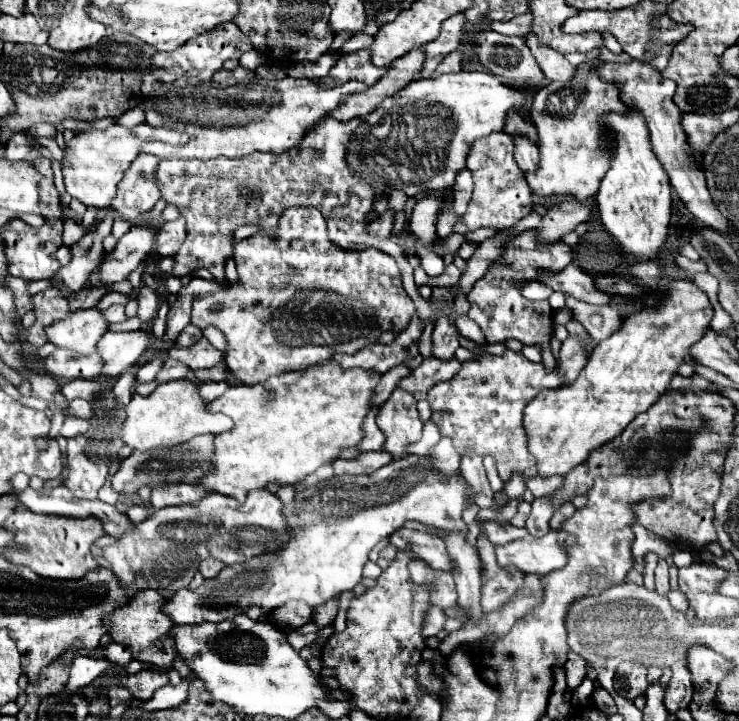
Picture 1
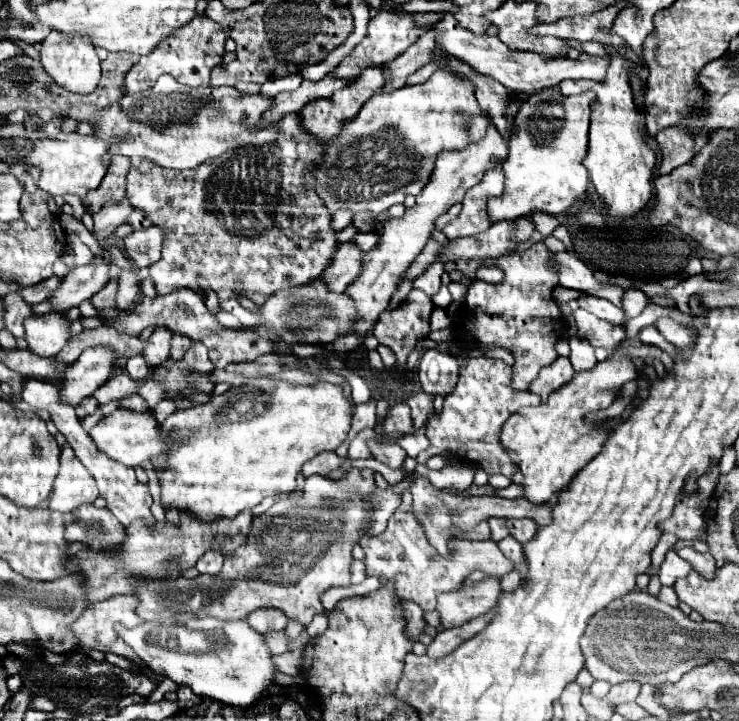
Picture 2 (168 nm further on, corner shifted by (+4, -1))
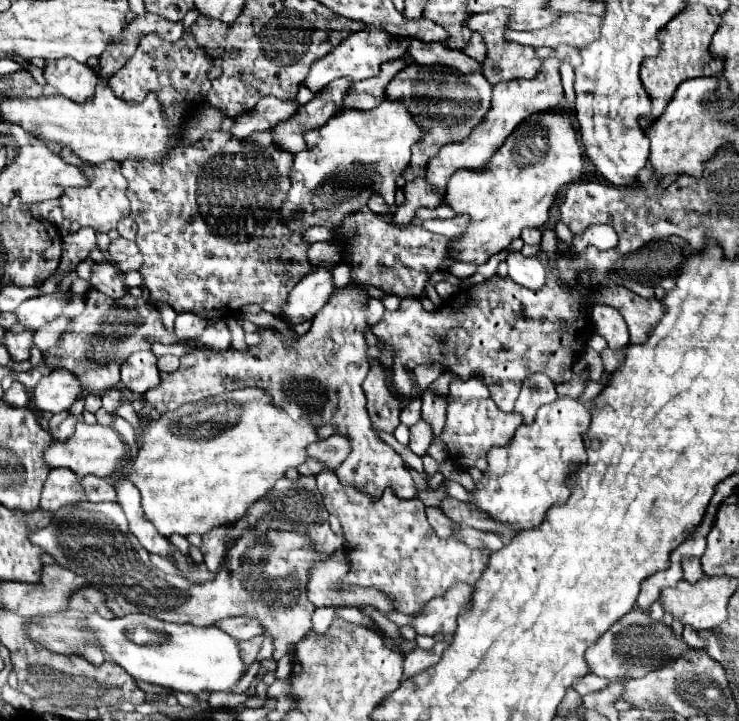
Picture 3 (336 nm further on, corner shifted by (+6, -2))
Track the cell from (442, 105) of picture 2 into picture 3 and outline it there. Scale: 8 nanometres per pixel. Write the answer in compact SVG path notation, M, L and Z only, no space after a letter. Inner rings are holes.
M383 99L383 103L371 111L339 111L323 127L305 131L303 137L307 149L293 155L289 173L291 189L287 193L287 201L279 209L279 221L291 231L303 231L309 227L309 223L341 223L341 219L359 211L359 207L365 207L371 193L381 193L387 205L393 205L397 189L395 179L407 169L411 147L421 139L421 135L423 131L407 113L405 105L389 99Z

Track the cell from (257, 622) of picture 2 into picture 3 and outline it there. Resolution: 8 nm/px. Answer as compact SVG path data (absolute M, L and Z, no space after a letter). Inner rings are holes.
M229 617L229 619L219 619L215 623L215 627L219 627L221 631L225 631L227 635L233 635L237 641L243 639L251 639L255 635L263 633L263 627L249 617Z

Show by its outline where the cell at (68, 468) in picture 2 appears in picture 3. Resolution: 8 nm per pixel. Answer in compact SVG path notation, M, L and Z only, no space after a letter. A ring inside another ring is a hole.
M53 469L43 485L43 495L41 495L41 509L45 511L57 511L63 505L79 503L85 501L85 491L79 485L77 475L69 469Z

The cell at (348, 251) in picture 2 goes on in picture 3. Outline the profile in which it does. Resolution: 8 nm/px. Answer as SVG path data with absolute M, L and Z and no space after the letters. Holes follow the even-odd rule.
M317 267L313 273L305 275L297 287L289 293L287 303L279 311L279 319L297 325L307 319L313 319L317 311L331 299L335 287L331 283L331 269Z

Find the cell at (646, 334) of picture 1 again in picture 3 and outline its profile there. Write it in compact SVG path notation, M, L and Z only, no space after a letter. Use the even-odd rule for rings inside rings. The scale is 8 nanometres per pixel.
M555 399L539 407L535 421L521 425L509 445L493 447L487 453L487 469L475 491L469 493L467 503L517 533L539 527L545 513L553 505L563 505L571 495L567 479L585 463L583 435L589 429L589 417L591 403L579 403L577 399Z

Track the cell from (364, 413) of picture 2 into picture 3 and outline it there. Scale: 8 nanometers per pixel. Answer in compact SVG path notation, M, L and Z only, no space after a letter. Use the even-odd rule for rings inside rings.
M333 433L329 439L311 443L307 447L307 455L325 463L329 471L335 471L345 461L345 457L349 455L347 451L349 451L349 441L337 433Z

